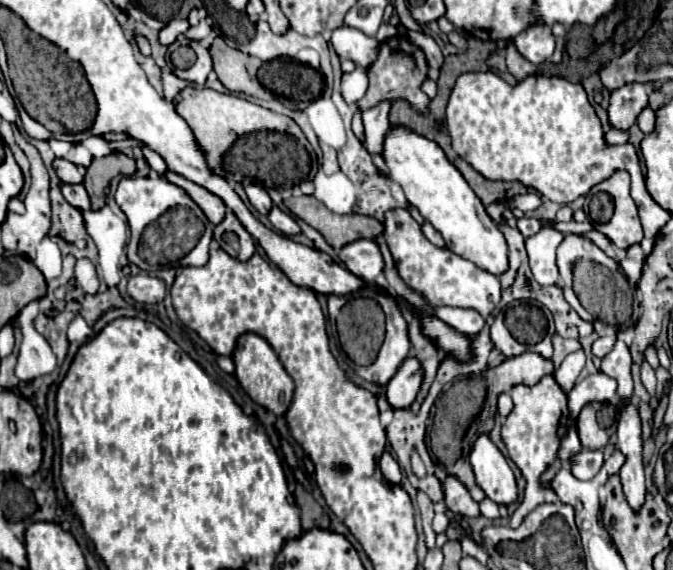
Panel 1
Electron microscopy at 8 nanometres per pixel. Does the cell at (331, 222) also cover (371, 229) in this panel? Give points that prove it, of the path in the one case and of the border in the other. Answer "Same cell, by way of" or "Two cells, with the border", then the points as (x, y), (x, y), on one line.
Same cell, by way of (351, 227)

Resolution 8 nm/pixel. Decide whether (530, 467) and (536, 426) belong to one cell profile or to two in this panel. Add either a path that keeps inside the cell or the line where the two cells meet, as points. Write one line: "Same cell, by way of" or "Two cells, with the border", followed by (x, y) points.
Same cell, by way of (531, 458)

